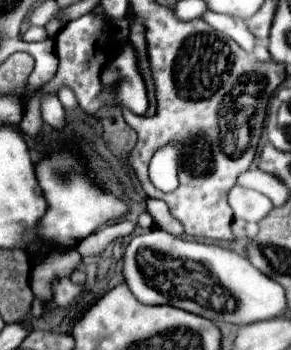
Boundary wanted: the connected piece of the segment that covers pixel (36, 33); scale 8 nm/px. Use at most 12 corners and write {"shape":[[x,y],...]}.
{"shape":[[30,26],[24,36],[26,42],[46,40],[44,28]]}

